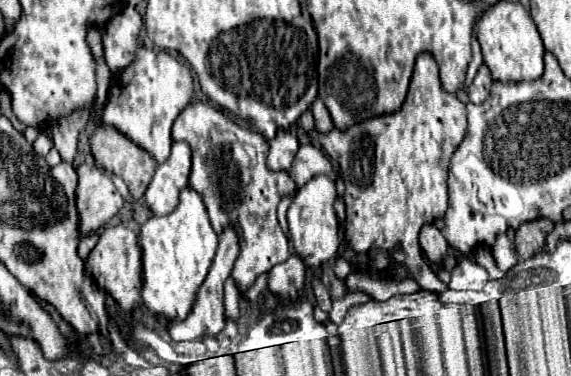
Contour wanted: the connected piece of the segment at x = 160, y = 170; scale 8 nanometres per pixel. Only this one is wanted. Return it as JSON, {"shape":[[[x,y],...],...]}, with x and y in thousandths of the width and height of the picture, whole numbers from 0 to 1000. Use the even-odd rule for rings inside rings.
{"shape":[[[305,378],[298,420],[273,447],[273,463],[252,516],[266,569],[287,574],[312,548],[315,505],[329,495],[336,452],[336,399],[326,378]]]}

